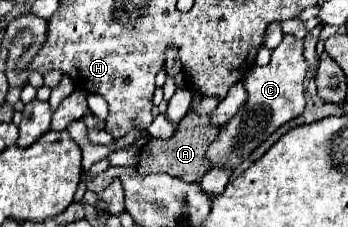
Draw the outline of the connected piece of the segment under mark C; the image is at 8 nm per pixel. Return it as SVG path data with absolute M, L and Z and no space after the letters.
M284 36L282 50L276 46L272 50L270 64L260 70L260 66L254 66L246 78L242 80L248 90L248 100L242 106L242 110L222 126L218 138L212 142L212 146L206 152L206 158L216 164L228 164L232 170L250 156L250 152L264 142L276 128L286 124L288 120L300 116L304 112L304 78L308 72L308 64L302 56L304 40L294 36Z

